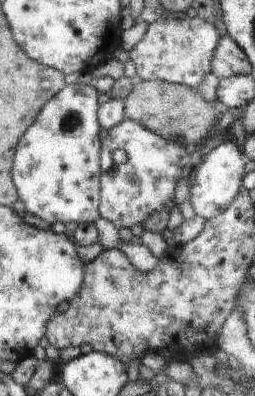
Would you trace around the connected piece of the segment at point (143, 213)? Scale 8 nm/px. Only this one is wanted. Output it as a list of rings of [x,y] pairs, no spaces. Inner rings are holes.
[[[129,118],[108,132],[101,150],[101,217],[118,229],[131,229],[138,223],[142,225],[149,215],[173,207],[177,199],[177,183],[182,180],[183,185],[189,185],[201,162],[196,150],[173,143]],[[117,149],[125,151],[126,163],[114,163],[113,152]]]

